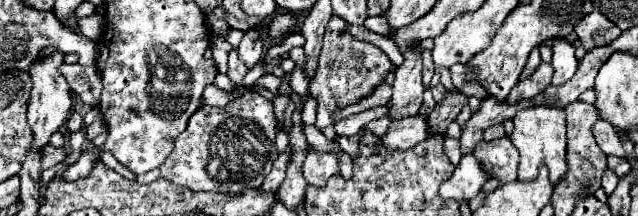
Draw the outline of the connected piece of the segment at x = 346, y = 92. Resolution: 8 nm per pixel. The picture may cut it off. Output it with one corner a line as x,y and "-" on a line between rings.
333,16
325,28
325,40
319,56
317,72
309,84
309,92
319,100
317,108
317,122
315,126
321,130
325,126
331,126
333,112
343,110
355,102
359,102
363,96
371,94
379,84
385,82
389,72
395,72
395,64
387,58
383,50
379,50
373,44
359,42
347,32
347,22
339,16

